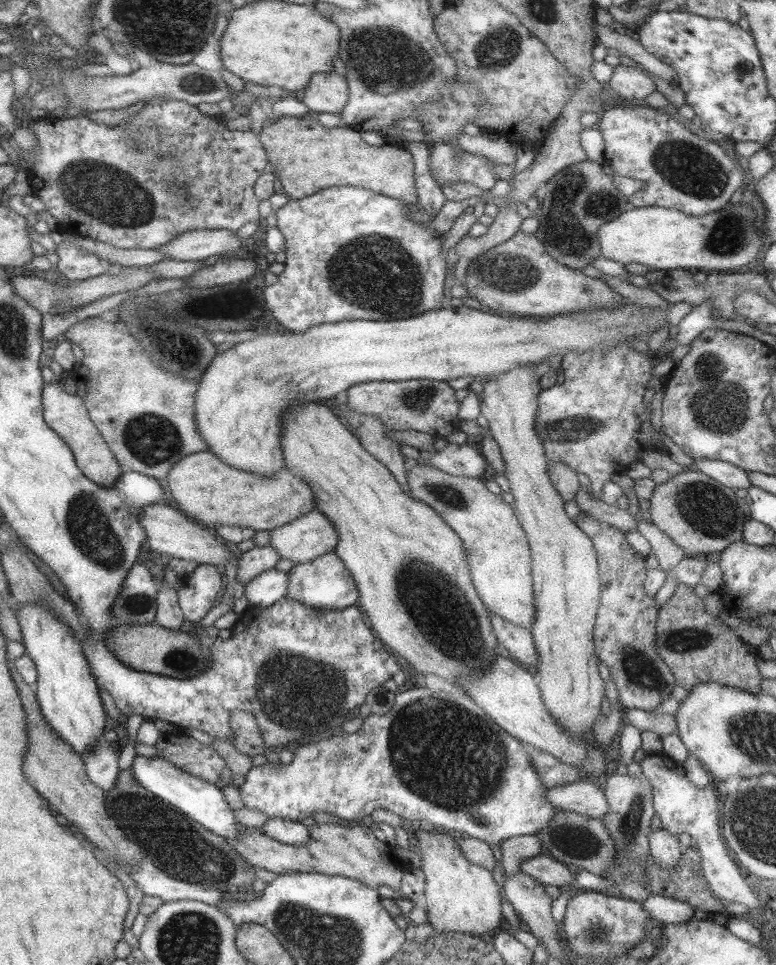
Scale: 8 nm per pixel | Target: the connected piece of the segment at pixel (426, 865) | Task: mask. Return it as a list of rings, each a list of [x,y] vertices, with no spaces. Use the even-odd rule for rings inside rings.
[[[417,828],[414,833],[416,836],[416,840],[418,842],[418,847],[420,848],[420,869],[424,872],[425,875],[425,886],[424,886],[424,900],[425,900],[425,912],[427,913],[426,922],[430,924],[432,930],[435,933],[439,932],[462,932],[463,934],[469,934],[473,936],[481,936],[481,934],[492,933],[498,931],[504,927],[504,921],[501,915],[501,894],[499,893],[499,886],[493,881],[491,877],[491,873],[476,864],[471,864],[468,860],[465,860],[465,857],[461,854],[461,851],[458,850],[458,846],[456,845],[456,838],[458,836],[447,833],[446,831],[442,831],[438,829],[438,833],[434,834],[434,831],[423,831]]]

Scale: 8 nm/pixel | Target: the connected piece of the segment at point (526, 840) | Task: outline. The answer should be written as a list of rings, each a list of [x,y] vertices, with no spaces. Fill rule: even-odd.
[[[519,835],[506,838],[501,841],[501,862],[506,876],[518,872],[519,863],[530,856],[539,855],[541,852],[541,841],[533,835]]]

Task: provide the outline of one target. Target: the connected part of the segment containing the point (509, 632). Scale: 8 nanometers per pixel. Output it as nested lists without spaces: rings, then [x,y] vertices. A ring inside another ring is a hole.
[[[491,612],[489,618],[498,644],[508,650],[513,660],[532,670],[536,663],[536,650],[530,630],[510,623]]]

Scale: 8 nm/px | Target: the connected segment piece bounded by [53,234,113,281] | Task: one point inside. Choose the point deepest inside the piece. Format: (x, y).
(76, 265)

